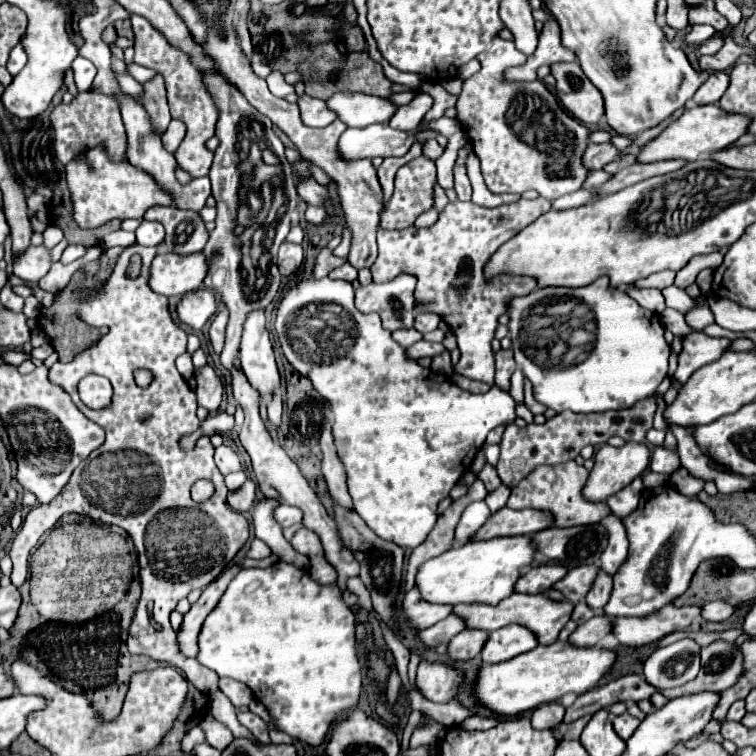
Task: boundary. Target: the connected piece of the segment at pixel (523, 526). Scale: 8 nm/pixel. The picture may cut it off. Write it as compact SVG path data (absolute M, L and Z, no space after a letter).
M502 508L490 516L490 520L478 530L478 534L474 538L490 540L490 538L498 538L498 536L526 534L526 532L512 532L512 530L534 530L532 534L538 534L550 526L554 526L554 516L550 516L550 512L538 512L534 508L530 508L530 510Z

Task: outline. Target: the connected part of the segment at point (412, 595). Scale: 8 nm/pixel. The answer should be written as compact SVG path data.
M412 586L412 590L404 598L406 616L420 630L430 628L432 624L444 620L452 612L452 608L454 606L446 606L446 604L426 604L426 600L422 600L416 586Z

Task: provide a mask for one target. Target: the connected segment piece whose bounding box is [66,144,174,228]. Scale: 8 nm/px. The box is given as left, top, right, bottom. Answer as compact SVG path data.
M104 144L86 152L86 160L66 164L68 188L74 202L74 220L80 228L98 228L114 218L142 218L146 208L154 204L170 206L174 200L168 192L158 188L158 182L140 168L134 168L128 160L114 162L106 156Z

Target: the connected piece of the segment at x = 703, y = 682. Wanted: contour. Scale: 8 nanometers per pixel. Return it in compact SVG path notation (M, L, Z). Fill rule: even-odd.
M714 640L712 644L700 650L700 658L702 658L702 666L700 666L698 676L680 688L664 690L668 698L678 698L686 694L704 692L704 690L722 692L730 688L734 682L738 682L738 676L742 676L740 644Z

